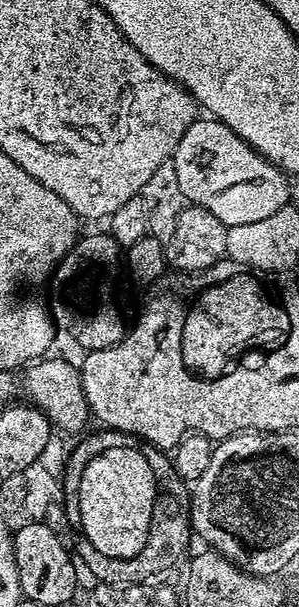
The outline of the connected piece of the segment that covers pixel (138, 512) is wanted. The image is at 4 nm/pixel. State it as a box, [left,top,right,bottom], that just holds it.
[79,447,157,560]

